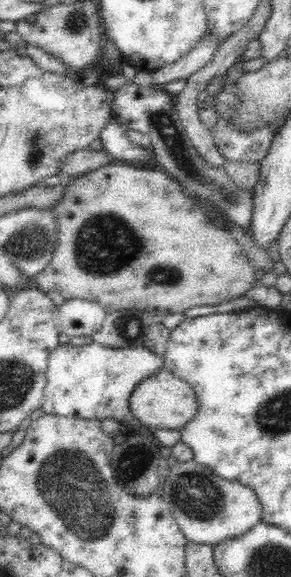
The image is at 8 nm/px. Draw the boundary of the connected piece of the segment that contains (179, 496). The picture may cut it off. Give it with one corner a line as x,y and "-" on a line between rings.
195,460
172,461
161,492
188,542
217,545
247,533
255,523
261,522
263,508
253,488
223,479
211,468
197,464

